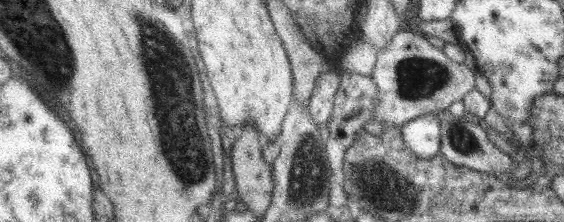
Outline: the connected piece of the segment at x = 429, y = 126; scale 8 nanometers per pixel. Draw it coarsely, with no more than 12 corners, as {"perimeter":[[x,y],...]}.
{"perimeter":[[425,113],[400,126],[417,158],[439,155],[438,118]]}

